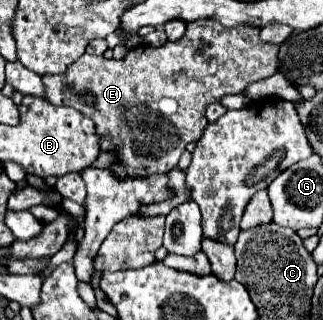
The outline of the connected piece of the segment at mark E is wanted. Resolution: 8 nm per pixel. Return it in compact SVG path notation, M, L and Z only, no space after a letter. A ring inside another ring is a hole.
M196 19L186 23L186 33L180 41L168 41L160 47L138 45L120 61L84 53L78 61L72 63L72 67L68 67L68 73L42 79L46 85L46 99L54 105L74 107L96 123L102 151L112 151L118 157L110 167L112 175L150 177L156 173L166 173L178 165L186 145L202 137L208 125L204 117L206 105L220 101L224 95L244 93L250 83L276 73L278 45L260 41L258 33L260 27L254 25L228 29L216 19Z

